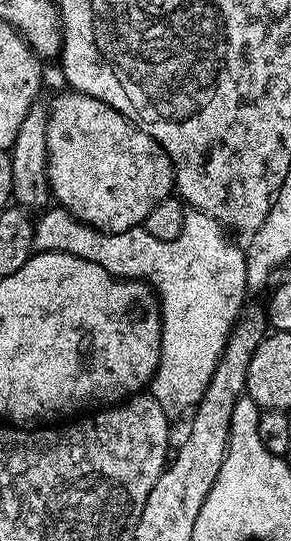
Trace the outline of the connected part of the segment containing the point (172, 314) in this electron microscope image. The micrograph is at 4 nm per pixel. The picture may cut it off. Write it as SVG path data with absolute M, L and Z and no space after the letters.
M52 205L35 220L32 245L36 251L70 253L79 259L94 261L94 265L102 265L106 273L119 279L139 279L155 291L156 298L160 300L160 360L150 384L150 393L167 415L176 417L187 416L206 393L206 385L210 385L210 377L214 377L214 369L222 357L228 334L246 307L244 295L249 294L249 289L244 247L232 243L231 237L224 224L210 217L210 213L195 209L185 210L182 233L178 233L174 241L158 241L158 237L150 237L143 226L125 231L99 231L97 227L76 219L63 207Z

